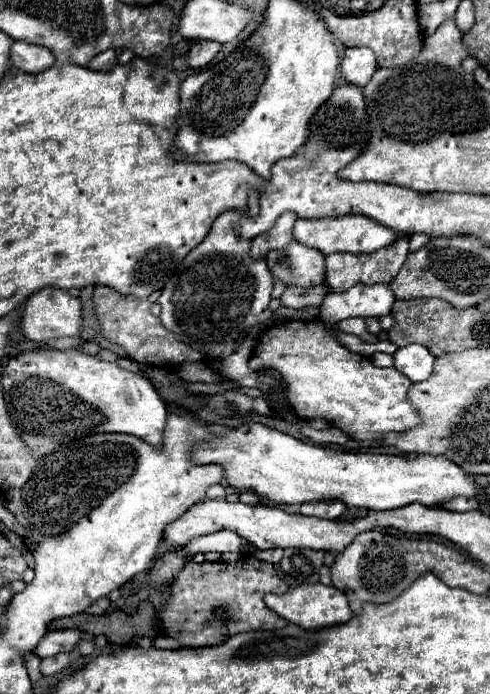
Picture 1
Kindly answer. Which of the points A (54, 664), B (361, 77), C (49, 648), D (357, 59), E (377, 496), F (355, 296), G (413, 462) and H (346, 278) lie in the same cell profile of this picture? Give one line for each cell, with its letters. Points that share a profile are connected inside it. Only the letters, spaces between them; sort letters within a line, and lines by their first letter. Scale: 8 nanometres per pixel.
A
B D
C
E G
F
H

